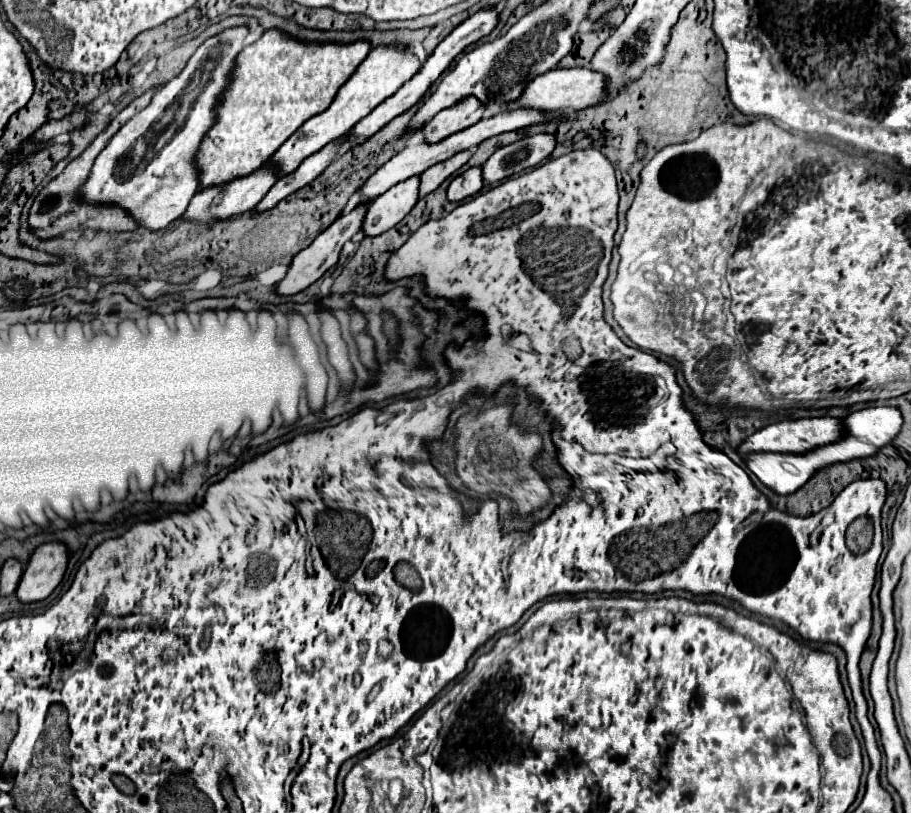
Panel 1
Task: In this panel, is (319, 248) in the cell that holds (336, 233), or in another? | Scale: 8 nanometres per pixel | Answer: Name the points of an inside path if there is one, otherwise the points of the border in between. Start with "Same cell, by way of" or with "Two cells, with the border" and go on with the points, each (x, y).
Same cell, by way of (329, 243)

